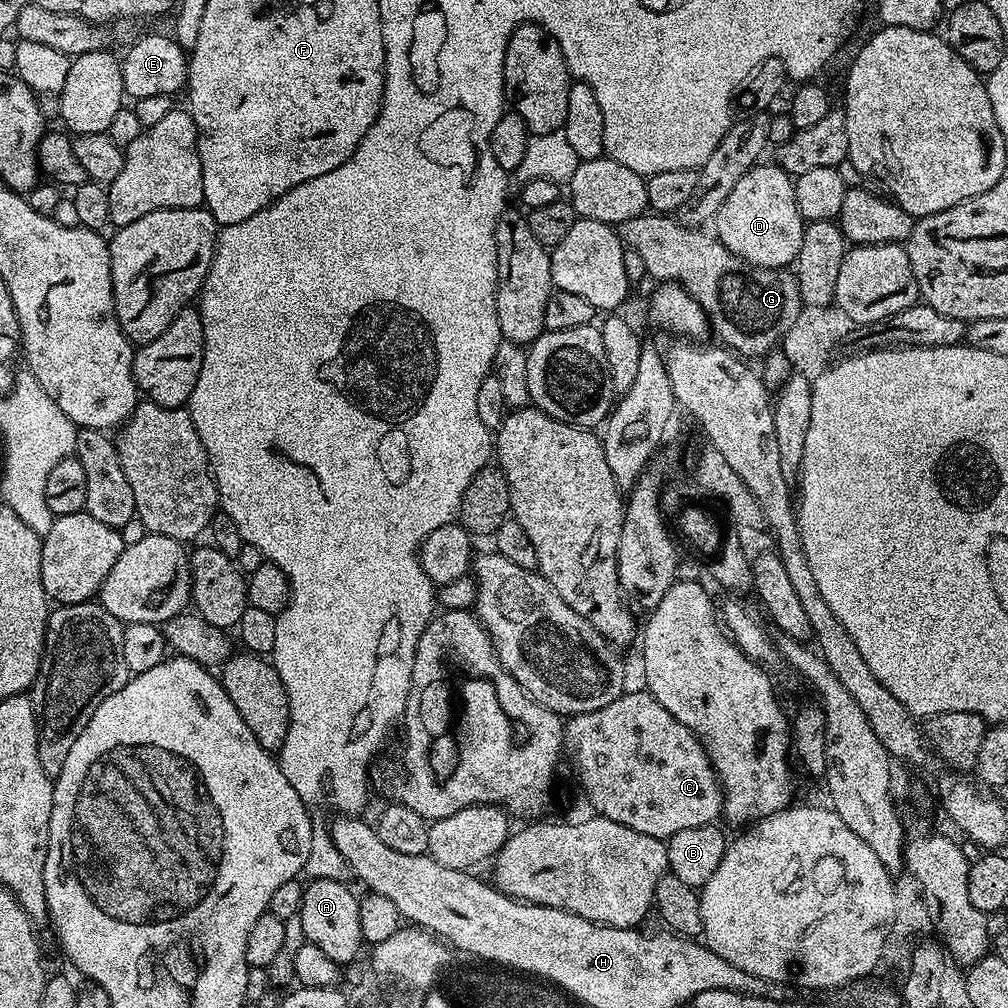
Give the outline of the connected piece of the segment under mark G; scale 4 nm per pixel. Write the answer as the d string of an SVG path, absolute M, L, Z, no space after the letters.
M668 214L635 216L619 224L618 231L624 247L634 250L634 254L642 257L645 273L649 277L653 276L656 282L675 282L687 288L692 293L692 297L700 303L704 313L708 315L711 331L720 335L719 343L741 357L767 356L783 341L792 325L801 319L800 283L791 271L759 268L749 264L729 250L711 231L687 228Z

